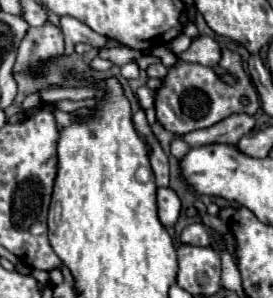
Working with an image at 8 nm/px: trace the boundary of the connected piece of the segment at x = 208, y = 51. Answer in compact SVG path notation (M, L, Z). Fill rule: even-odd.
M200 36L200 40L194 40L192 46L186 52L176 54L176 58L184 62L198 62L202 66L214 66L214 62L222 58L222 50L212 38Z

